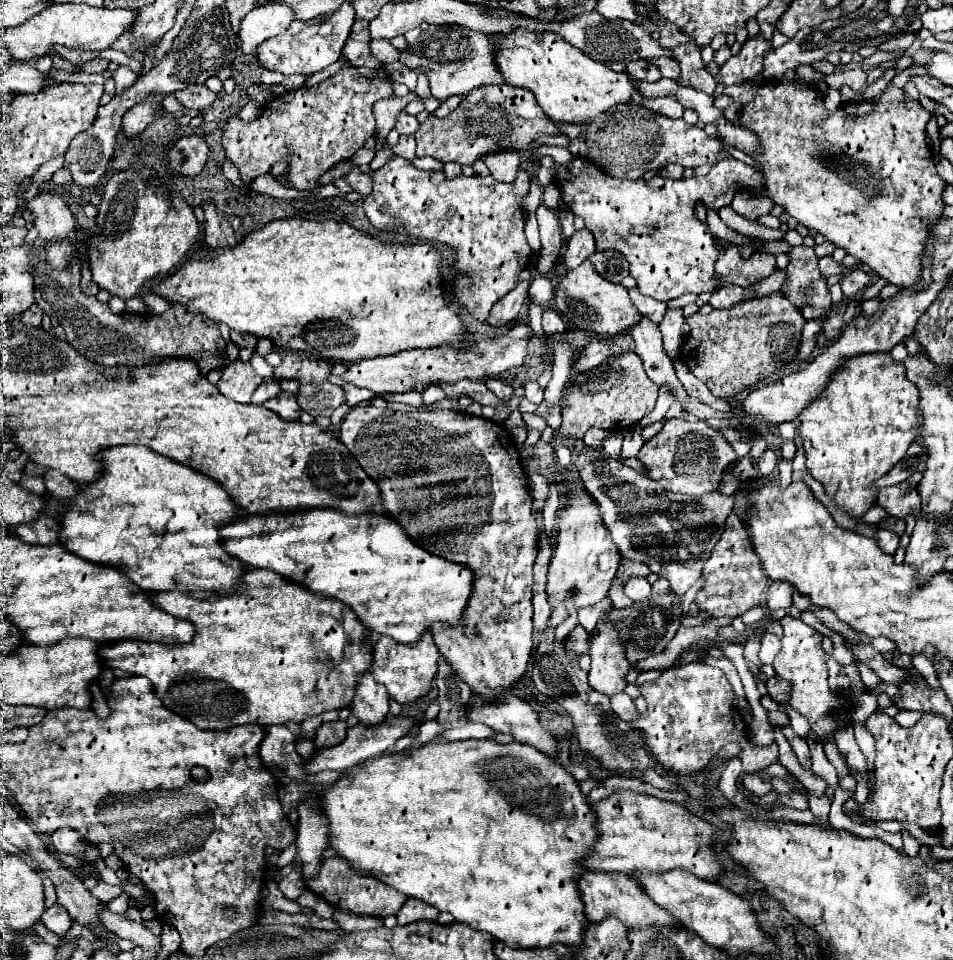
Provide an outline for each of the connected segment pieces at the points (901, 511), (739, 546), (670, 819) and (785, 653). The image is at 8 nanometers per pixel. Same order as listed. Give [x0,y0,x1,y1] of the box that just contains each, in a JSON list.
[[878,473,922,520],[696,514,768,616],[580,790,720,880],[774,616,842,722]]

